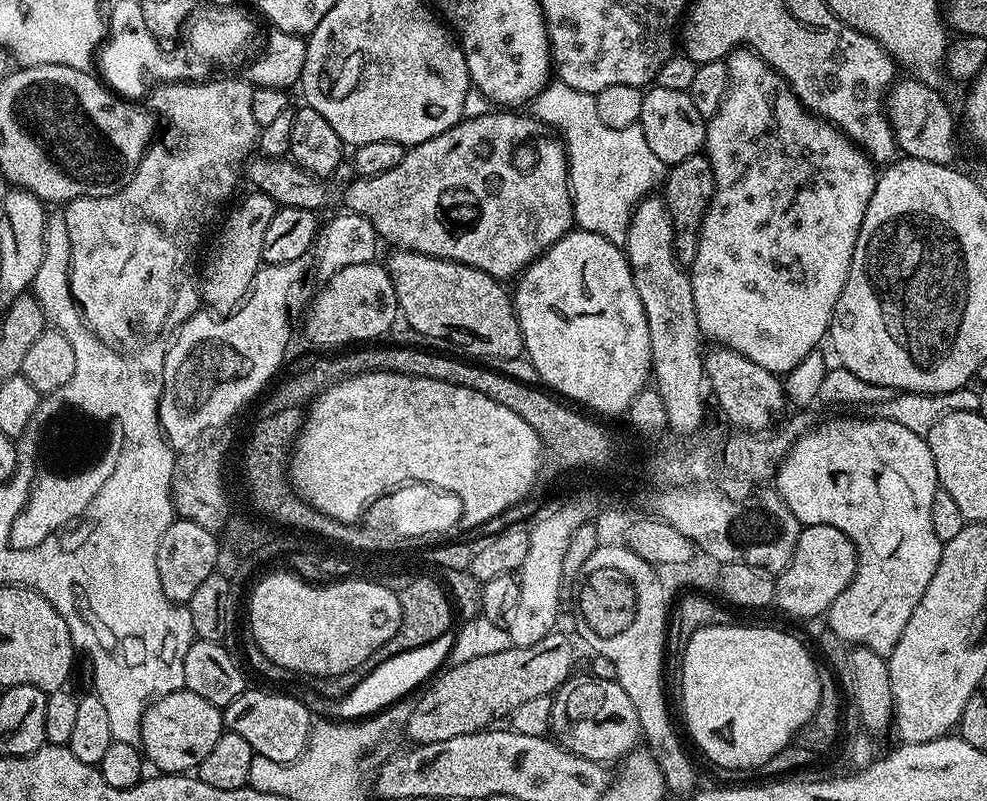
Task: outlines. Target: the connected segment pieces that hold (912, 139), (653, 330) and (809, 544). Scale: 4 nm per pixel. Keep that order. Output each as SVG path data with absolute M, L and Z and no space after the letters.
M915 78L897 79L887 93L886 111L888 121L892 124L892 133L896 136L897 147L904 156L949 166L957 163L956 124L952 121L954 112L933 85Z
M649 194L637 204L622 247L632 267L634 286L638 286L638 298L642 298L642 310L646 310L646 322L650 326L651 379L662 402L666 402L668 428L676 432L696 432L704 422L706 347L698 326L698 314L694 314L692 278L676 261L670 214L659 195Z
M810 524L800 529L800 542L796 545L796 554L792 558L792 563L787 564L784 571L776 576L776 599L775 607L781 608L784 612L789 612L792 616L801 616L808 620L811 616L823 617L827 613L828 607L850 586L850 582L856 576L856 547L842 530L834 530L834 526L825 524Z

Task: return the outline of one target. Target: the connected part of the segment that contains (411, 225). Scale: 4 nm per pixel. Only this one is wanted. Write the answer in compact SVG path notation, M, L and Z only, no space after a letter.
M489 110L481 116L462 118L450 130L421 144L411 145L405 151L402 162L398 162L398 166L394 166L394 170L386 170L386 174L377 176L356 178L352 183L343 185L343 207L347 211L362 214L362 218L366 218L370 222L370 226L374 226L377 237L381 241L389 240L390 243L396 244L392 246L397 249L474 266L501 282L508 282L508 279L511 281L513 278L519 277L520 273L529 264L533 264L546 248L554 246L554 242L561 240L567 232L573 231L574 221L572 218L572 192L568 189L568 156L564 153L564 141L560 139L559 135L554 134L553 129L536 119L535 116L531 114L519 116L516 112L519 111Z

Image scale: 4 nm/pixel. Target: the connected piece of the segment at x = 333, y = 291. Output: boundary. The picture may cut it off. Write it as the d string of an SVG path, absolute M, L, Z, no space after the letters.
M373 262L370 264L355 264L354 266L346 266L342 270L338 270L333 276L327 277L323 281L324 289L321 290L320 293L317 294L316 297L312 300L312 305L308 308L308 321L304 324L304 332L308 335L308 340L312 344L317 344L317 349L320 350L340 350L345 346L360 346L365 342L376 342L379 336L387 337L389 333L391 333L392 329L397 327L398 317L400 316L400 307L398 306L398 298L394 294L394 282L390 278L390 274L388 273L387 267L383 263Z

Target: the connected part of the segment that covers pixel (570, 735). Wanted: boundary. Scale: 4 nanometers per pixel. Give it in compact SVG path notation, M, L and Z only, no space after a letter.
M573 674L554 693L552 704L550 732L556 743L568 752L601 762L620 762L641 743L638 710L634 710L634 702L626 698L626 690L622 690L615 680L599 680L591 674Z

